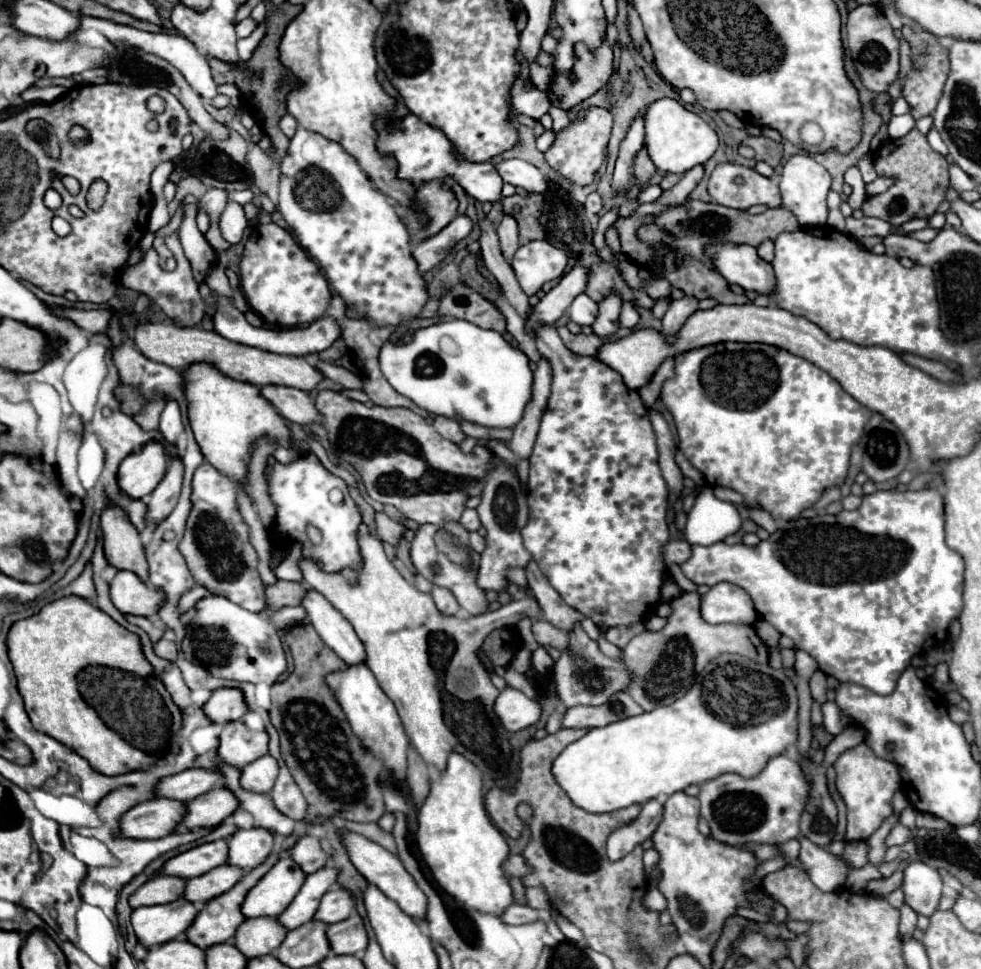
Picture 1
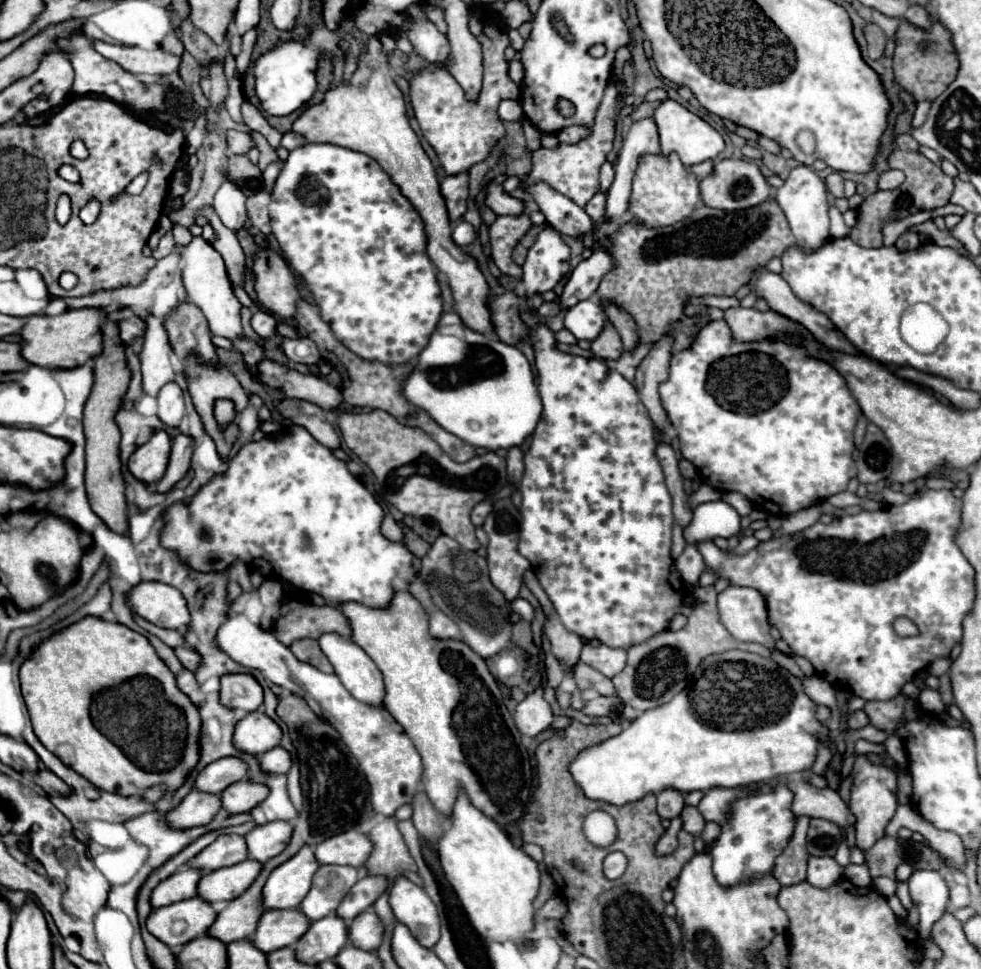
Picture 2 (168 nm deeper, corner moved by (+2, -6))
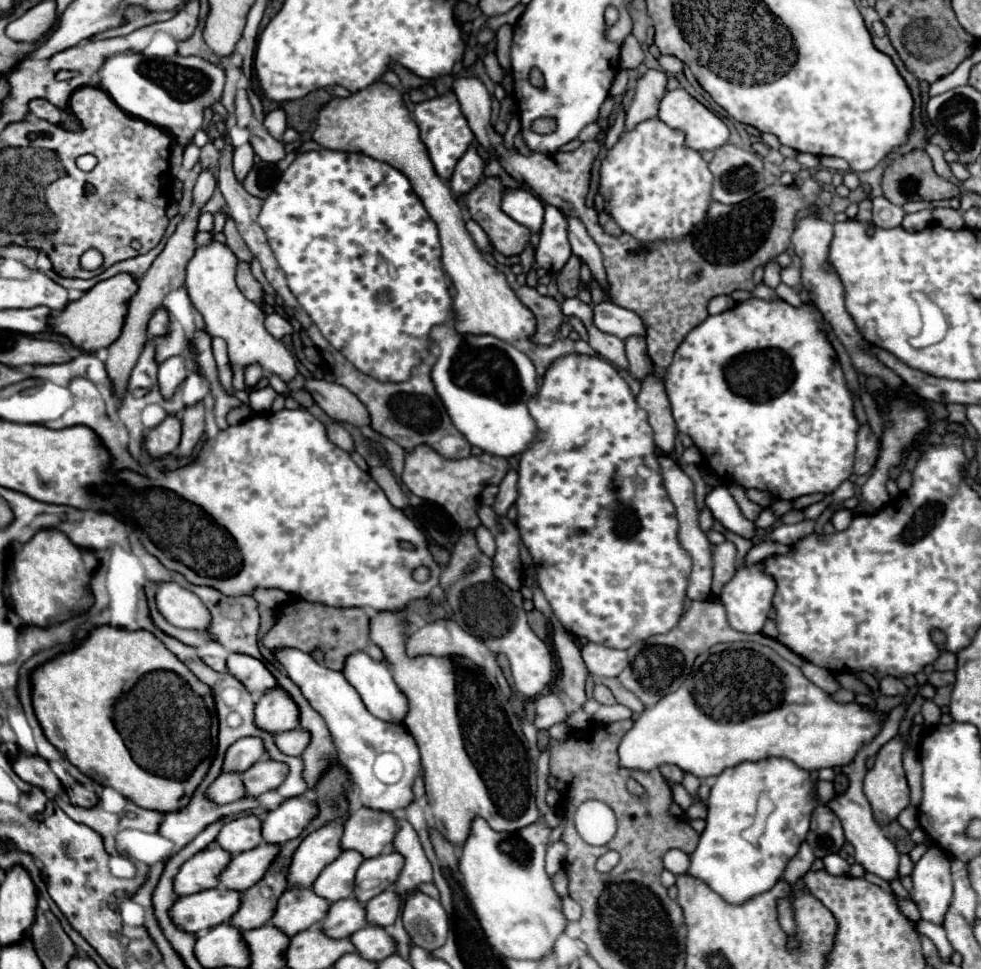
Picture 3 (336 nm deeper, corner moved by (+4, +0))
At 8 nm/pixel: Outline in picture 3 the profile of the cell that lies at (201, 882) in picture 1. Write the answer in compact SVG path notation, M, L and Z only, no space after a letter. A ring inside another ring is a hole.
M265 843L251 851L233 855L229 865L219 873L219 885L233 891L245 891L247 887L253 887L263 877L271 859L275 859L275 851L279 851L279 845L271 847Z

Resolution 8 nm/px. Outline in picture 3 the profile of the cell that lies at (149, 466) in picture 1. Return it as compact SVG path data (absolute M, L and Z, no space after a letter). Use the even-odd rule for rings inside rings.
M169 415L163 419L163 423L153 427L145 435L145 451L155 459L165 457L177 449L179 439L181 439L181 423L177 417Z

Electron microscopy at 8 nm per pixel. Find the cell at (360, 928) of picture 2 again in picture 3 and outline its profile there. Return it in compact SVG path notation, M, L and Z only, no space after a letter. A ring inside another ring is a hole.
M387 889L369 901L365 905L365 911L367 911L369 925L389 927L389 925L393 925L397 913L399 913L399 897L391 889Z

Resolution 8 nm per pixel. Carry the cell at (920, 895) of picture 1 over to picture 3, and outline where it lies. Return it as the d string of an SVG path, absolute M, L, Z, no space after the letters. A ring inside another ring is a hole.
M931 847L919 859L919 863L911 873L911 879L913 879L911 899L917 903L921 919L935 925L943 923L945 911L953 895L949 863L951 859L943 849Z

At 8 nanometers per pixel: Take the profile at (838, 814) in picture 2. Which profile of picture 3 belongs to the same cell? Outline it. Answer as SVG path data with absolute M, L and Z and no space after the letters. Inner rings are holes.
M905 705L895 707L895 709L891 711L889 719L885 721L881 733L879 733L871 743L865 743L865 745L859 749L859 753L857 753L853 762L842 768L843 773L849 778L849 789L847 789L845 793L841 793L841 795L835 795L835 797L827 803L827 807L839 817L839 821L841 821L841 825L843 825L843 831L845 831L845 839L855 847L855 859L857 859L857 863L863 865L869 873L875 873L875 875L879 875L879 877L885 879L885 881L891 881L891 879L897 877L899 853L897 853L895 845L885 837L885 833L883 833L883 829L877 825L877 821L873 819L871 805L869 805L869 801L865 799L861 787L863 787L863 779L867 771L867 757L869 757L869 755L875 755L875 753L879 751L879 747L881 747L879 743L887 743L889 739L893 739L893 737L897 735L897 731L899 731L899 721L901 721L905 709L907 709Z

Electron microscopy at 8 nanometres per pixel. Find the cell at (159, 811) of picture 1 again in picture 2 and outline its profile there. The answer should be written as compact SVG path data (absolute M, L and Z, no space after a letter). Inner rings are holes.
M191 791L185 801L167 815L169 825L177 829L191 829L207 825L221 811L221 793L197 793Z

